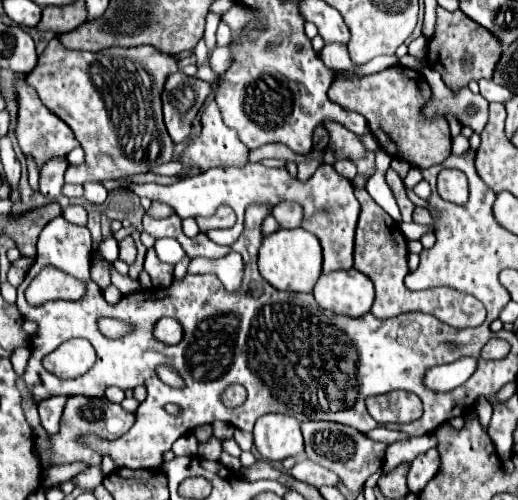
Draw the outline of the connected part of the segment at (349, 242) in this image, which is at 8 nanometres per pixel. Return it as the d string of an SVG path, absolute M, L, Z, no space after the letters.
M248 163L246 167L214 167L204 171L198 177L188 177L180 179L174 185L162 187L154 183L144 183L144 185L128 185L124 189L130 189L132 193L148 199L158 199L162 203L168 203L174 207L176 215L180 217L208 217L216 213L216 207L228 205L234 209L238 221L230 229L212 229L206 231L206 235L218 243L218 245L232 245L244 231L244 209L250 203L268 203L276 205L280 201L296 201L304 207L304 223L302 227L310 233L314 233L324 249L324 273L332 273L338 269L350 269L352 267L352 247L354 247L354 229L360 213L360 203L354 197L354 185L352 181L340 177L332 165L322 163L316 173L306 181L292 179L288 171L282 169L272 169L264 167L260 163Z

